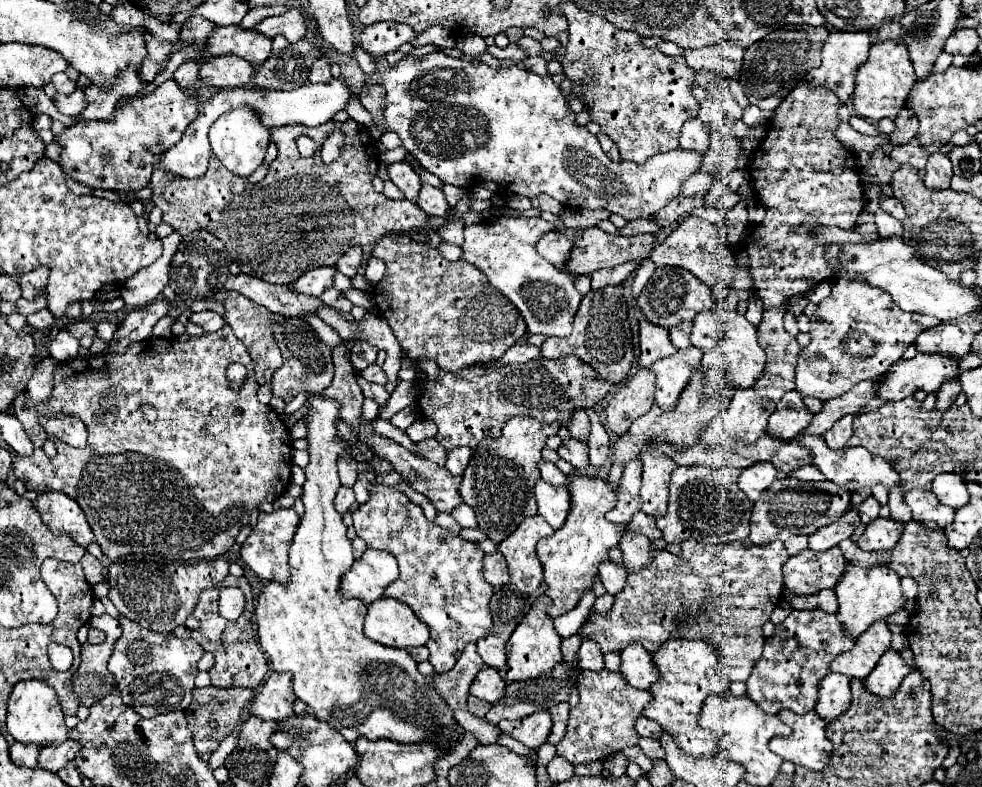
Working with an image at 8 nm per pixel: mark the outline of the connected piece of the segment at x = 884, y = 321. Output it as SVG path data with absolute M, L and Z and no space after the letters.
M839 274L833 282L831 296L825 298L817 306L815 314L811 316L811 330L809 330L811 344L807 348L803 348L799 362L797 362L797 376L795 376L797 392L803 396L819 398L819 400L837 398L837 396L845 394L847 390L851 390L861 380L873 380L875 376L885 374L885 370L893 362L901 360L903 352L915 342L915 338L923 330L929 330L937 324L941 324L941 320L937 320L935 316L903 312L901 308L897 308L897 304L893 304L893 298L885 290L867 284L861 276Z

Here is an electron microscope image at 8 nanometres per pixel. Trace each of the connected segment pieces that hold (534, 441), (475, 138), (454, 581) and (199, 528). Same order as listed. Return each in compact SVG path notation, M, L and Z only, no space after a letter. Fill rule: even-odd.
M515 416L505 422L501 438L485 440L485 444L475 450L473 460L463 474L459 492L463 502L475 510L477 528L483 530L491 542L499 544L515 532L521 520L537 514L533 494L533 486L539 480L537 462L541 460L541 450L547 446L547 438L555 436L559 428L559 424L541 424L533 418Z
M435 52L435 54L425 54L423 58L403 58L395 68L387 68L381 74L381 84L387 90L387 102L385 102L385 122L387 122L387 130L395 132L401 138L401 146L411 152L421 166L435 174L443 184L453 184L453 186L461 186L461 188L477 188L477 186L487 186L493 194L509 198L513 194L519 196L527 196L527 198L535 198L537 194L549 194L551 198L559 200L561 204L566 204L570 208L597 210L605 208L613 214L623 216L625 220L637 220L637 218L651 218L653 214L657 214L663 206L667 206L673 198L679 196L681 184L699 170L701 164L701 154L697 152L685 152L685 150L671 150L665 154L657 154L653 158L647 160L647 164L629 164L629 162L611 162L607 158L607 154L601 150L597 136L593 136L591 132L587 132L585 126L579 126L575 122L575 114L569 110L565 96L561 94L561 90L555 86L555 82L551 80L551 76L539 76L539 74L531 74L527 70L521 68L489 68L487 64L477 64L473 66L469 60L461 60L461 58L451 58L445 56L443 52Z
M379 486L371 488L369 500L361 504L357 512L353 512L353 526L357 536L367 542L367 548L387 550L397 558L401 574L399 580L385 590L385 596L405 602L419 616L419 620L427 624L427 628L431 630L431 638L427 642L427 648L431 652L429 662L438 673L442 674L453 668L463 648L469 642L477 642L491 634L493 618L489 610L489 600L493 596L493 586L483 580L485 554L475 546L475 542L467 542L459 534L443 530L435 522L429 522L423 516L423 510L397 488L379 488ZM443 532L445 532L445 542L439 540Z
M225 326L219 332L189 338L187 342L177 338L153 338L149 342L131 344L125 354L105 352L101 356L79 356L59 364L57 376L63 380L53 386L49 402L31 402L25 392L13 402L15 418L23 424L35 446L35 452L27 458L15 456L15 476L35 484L37 492L57 490L73 496L83 508L97 544L111 560L119 560L127 554L143 554L155 556L155 560L165 564L191 564L225 554L235 544L239 530L249 524L251 510L263 500L273 502L289 488L293 464L289 430L277 412L269 406L261 406L257 400L259 384L247 380L239 392L227 386L225 370L235 362L245 364L249 370L255 366L247 348L239 344L231 328ZM143 402L157 408L159 418L155 424L149 424L143 418ZM41 416L79 418L89 430L87 448L77 450L49 436L39 424ZM47 438L57 444L55 458L49 458L43 452L43 442Z

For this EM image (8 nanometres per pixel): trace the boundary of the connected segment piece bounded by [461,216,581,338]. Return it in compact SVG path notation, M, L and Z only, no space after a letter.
M501 216L487 224L471 224L465 228L461 260L481 268L491 286L517 306L529 334L567 338L573 330L573 316L579 308L581 294L577 292L571 274L557 272L557 268L537 252L537 240L549 230L555 230L555 226L541 218Z

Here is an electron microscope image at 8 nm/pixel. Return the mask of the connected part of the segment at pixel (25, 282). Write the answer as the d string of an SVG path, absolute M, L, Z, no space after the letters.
M37 268L21 276L21 292L23 292L21 296L25 300L35 300L45 290L47 276L49 276L49 268Z

